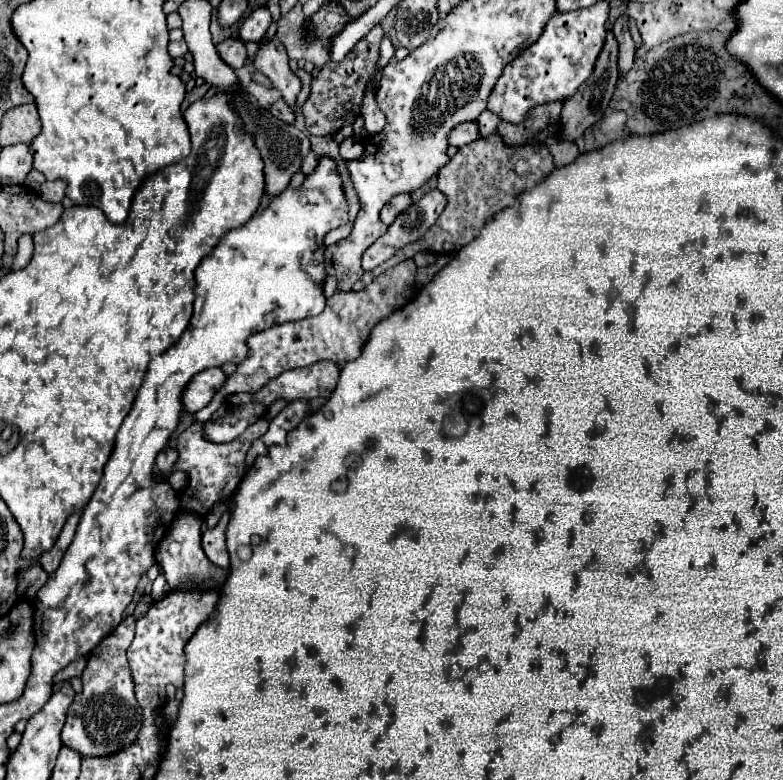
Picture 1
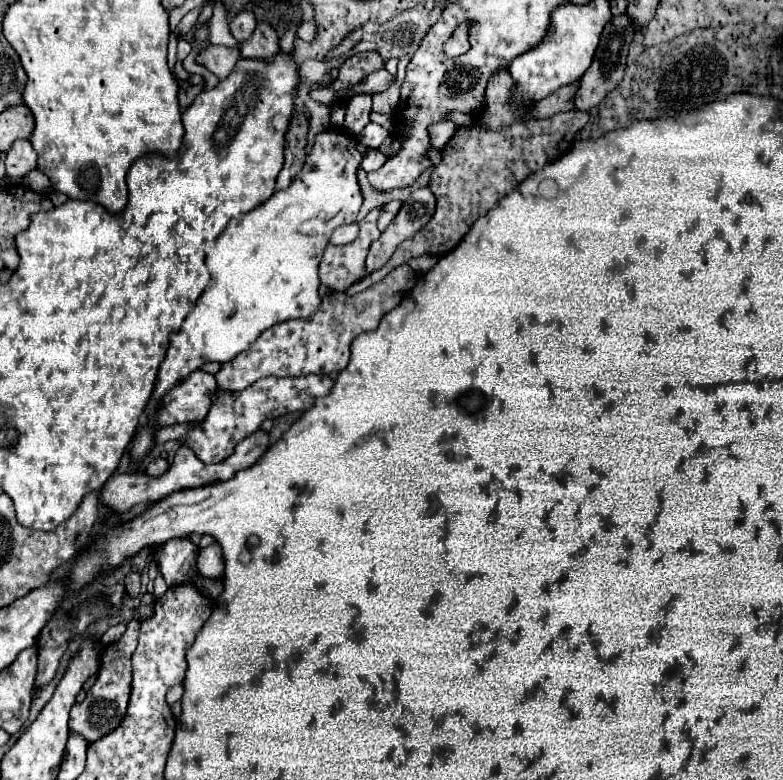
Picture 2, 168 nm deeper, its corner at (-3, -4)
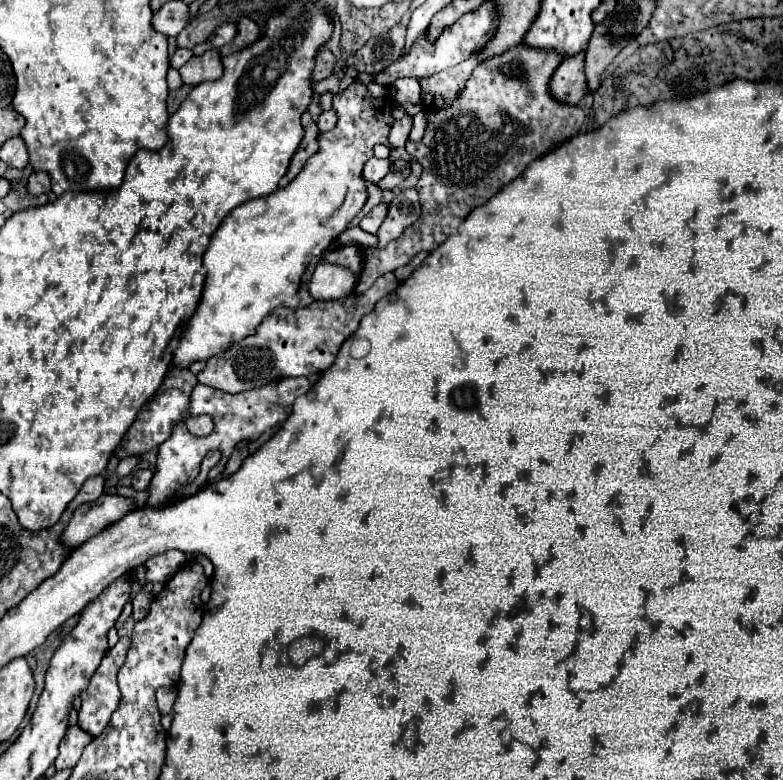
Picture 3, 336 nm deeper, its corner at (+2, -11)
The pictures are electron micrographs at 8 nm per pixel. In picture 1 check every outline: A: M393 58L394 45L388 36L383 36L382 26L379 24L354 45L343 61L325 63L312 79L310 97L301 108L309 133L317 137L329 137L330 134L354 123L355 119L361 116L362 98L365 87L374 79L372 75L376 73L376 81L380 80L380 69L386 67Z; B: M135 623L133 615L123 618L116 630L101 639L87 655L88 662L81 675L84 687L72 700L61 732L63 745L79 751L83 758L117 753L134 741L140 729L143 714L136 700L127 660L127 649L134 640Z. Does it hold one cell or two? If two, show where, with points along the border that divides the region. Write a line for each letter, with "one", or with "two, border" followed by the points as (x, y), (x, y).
A: two, border (383, 36), (376, 61), (376, 67), (379, 70)
B: one

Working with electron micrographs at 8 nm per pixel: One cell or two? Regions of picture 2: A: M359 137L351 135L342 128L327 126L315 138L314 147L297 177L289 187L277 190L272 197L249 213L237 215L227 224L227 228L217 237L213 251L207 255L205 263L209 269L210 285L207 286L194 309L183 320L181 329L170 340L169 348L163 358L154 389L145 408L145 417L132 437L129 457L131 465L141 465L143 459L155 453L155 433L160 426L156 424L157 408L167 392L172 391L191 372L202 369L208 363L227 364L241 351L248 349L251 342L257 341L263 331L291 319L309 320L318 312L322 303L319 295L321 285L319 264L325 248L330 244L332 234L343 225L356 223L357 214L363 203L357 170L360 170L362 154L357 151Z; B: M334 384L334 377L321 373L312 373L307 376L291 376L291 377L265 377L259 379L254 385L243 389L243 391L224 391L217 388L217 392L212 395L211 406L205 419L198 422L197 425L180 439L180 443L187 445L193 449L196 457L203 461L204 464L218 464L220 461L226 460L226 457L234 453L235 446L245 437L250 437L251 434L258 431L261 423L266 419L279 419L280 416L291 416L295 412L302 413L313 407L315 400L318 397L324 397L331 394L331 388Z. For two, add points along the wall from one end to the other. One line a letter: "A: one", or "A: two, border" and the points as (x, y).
A: one
B: one

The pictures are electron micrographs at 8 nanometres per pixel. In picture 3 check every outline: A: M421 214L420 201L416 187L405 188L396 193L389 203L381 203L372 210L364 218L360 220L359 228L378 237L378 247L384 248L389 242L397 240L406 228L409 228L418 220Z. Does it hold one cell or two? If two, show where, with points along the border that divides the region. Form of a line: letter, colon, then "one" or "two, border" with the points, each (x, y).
A: two, border (387, 203), (385, 217), (375, 234)

